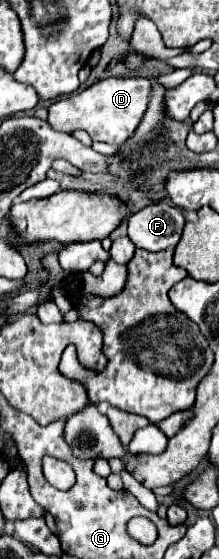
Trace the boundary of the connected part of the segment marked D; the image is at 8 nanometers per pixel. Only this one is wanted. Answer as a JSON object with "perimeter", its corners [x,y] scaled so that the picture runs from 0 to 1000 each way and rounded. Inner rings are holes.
{"perimeter":[[[489,140],[379,165],[260,179],[224,190],[224,222],[269,236],[388,233],[425,254],[562,258],[635,225],[689,168],[689,147],[662,140]]]}

